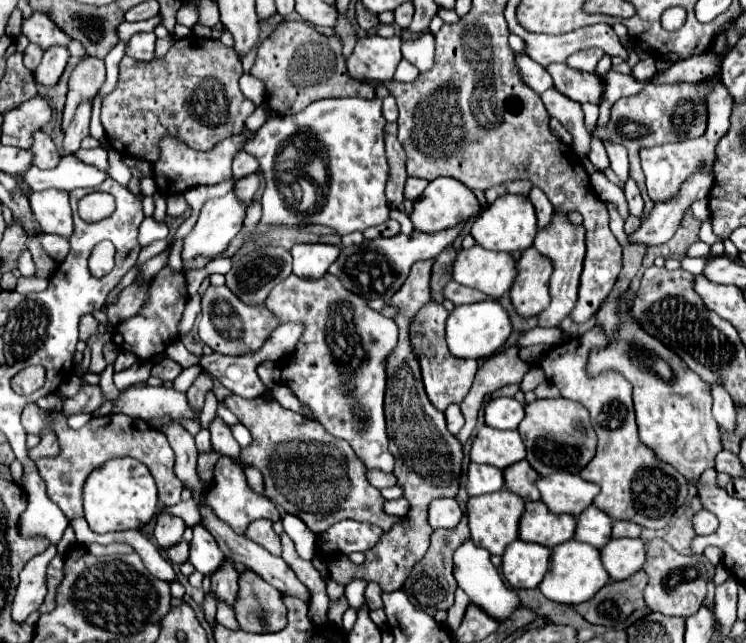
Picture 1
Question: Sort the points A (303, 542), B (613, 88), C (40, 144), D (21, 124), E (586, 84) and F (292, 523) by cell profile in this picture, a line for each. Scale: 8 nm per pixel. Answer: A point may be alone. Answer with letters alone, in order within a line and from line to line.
A F
B
C
D
E

